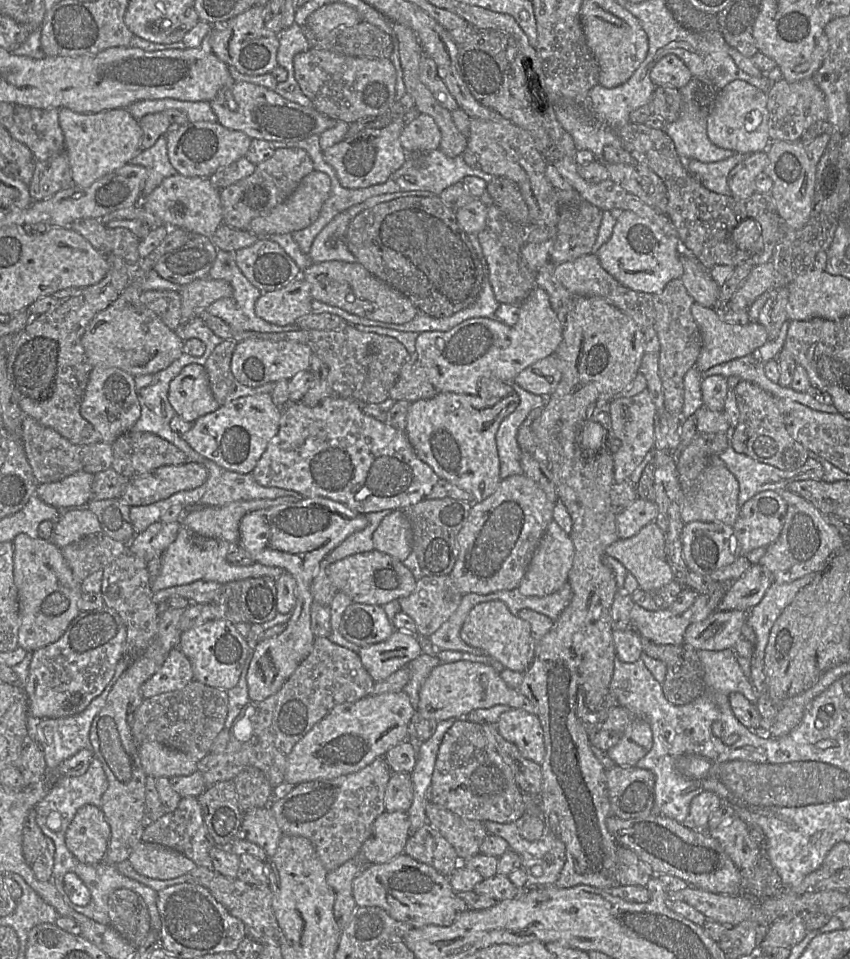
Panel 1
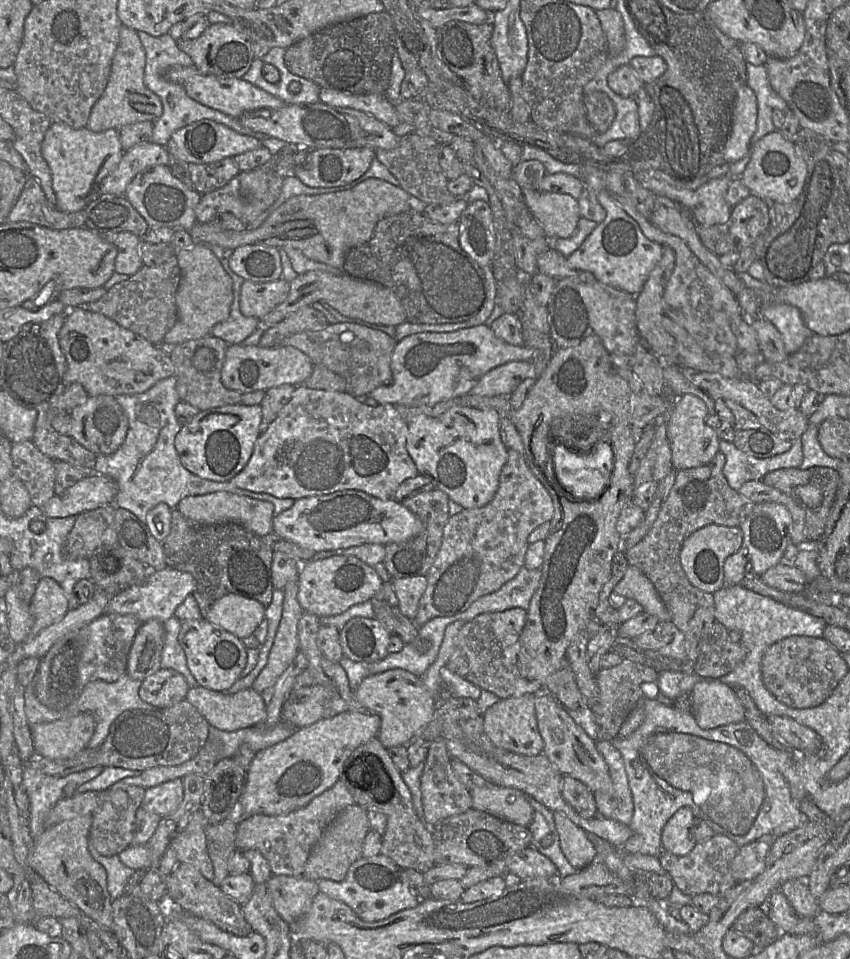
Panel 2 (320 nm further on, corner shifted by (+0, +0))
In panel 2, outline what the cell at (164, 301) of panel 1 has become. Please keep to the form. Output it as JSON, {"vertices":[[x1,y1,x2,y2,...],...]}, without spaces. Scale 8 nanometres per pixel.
{"vertices":[[175,256,156,267,143,265,137,273,113,286,102,298,81,307,103,314,152,344,160,344,177,321,176,293,179,283,180,268]]}

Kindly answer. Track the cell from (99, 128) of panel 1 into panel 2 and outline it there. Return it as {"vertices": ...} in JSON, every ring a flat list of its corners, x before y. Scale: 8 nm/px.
{"vertices":[[53,122,41,145,41,153,52,174,56,207,62,212,78,212,100,195,101,181,119,164,124,153,118,129,93,132,87,127,75,129,67,124]]}

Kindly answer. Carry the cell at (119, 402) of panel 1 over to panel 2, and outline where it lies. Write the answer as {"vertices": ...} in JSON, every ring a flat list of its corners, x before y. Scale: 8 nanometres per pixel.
{"vertices":[[89,396,69,414,58,415,52,420,53,428,60,434,72,437,95,455,114,453,125,441,128,418,115,396]]}

